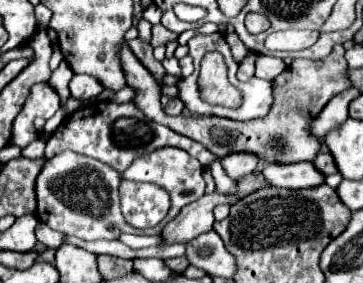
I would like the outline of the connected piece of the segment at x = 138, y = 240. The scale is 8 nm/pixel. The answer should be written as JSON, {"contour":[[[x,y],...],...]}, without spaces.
{"contour":[[[123,233],[119,237],[119,241],[125,243],[125,245],[129,245],[131,249],[141,249],[141,247],[151,247],[151,245],[161,245],[163,237],[161,235],[147,237],[147,235],[127,235],[127,233]]]}

